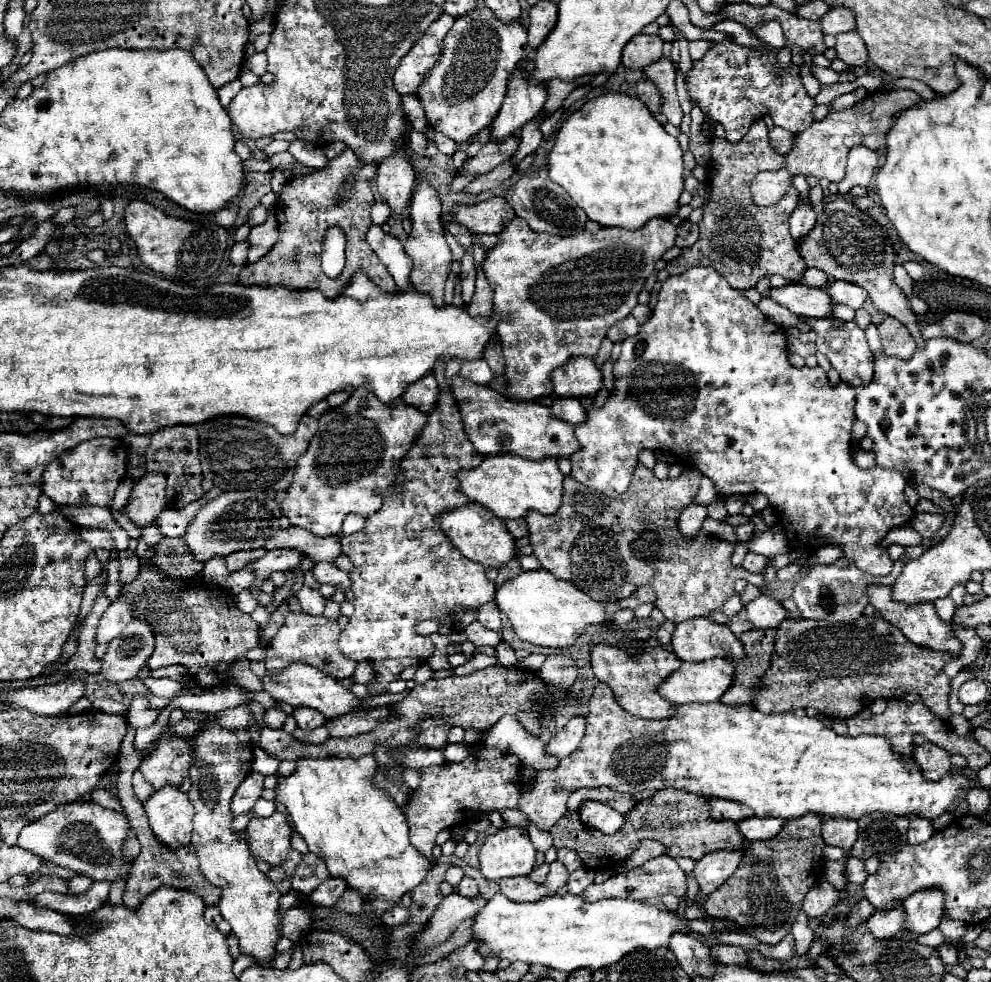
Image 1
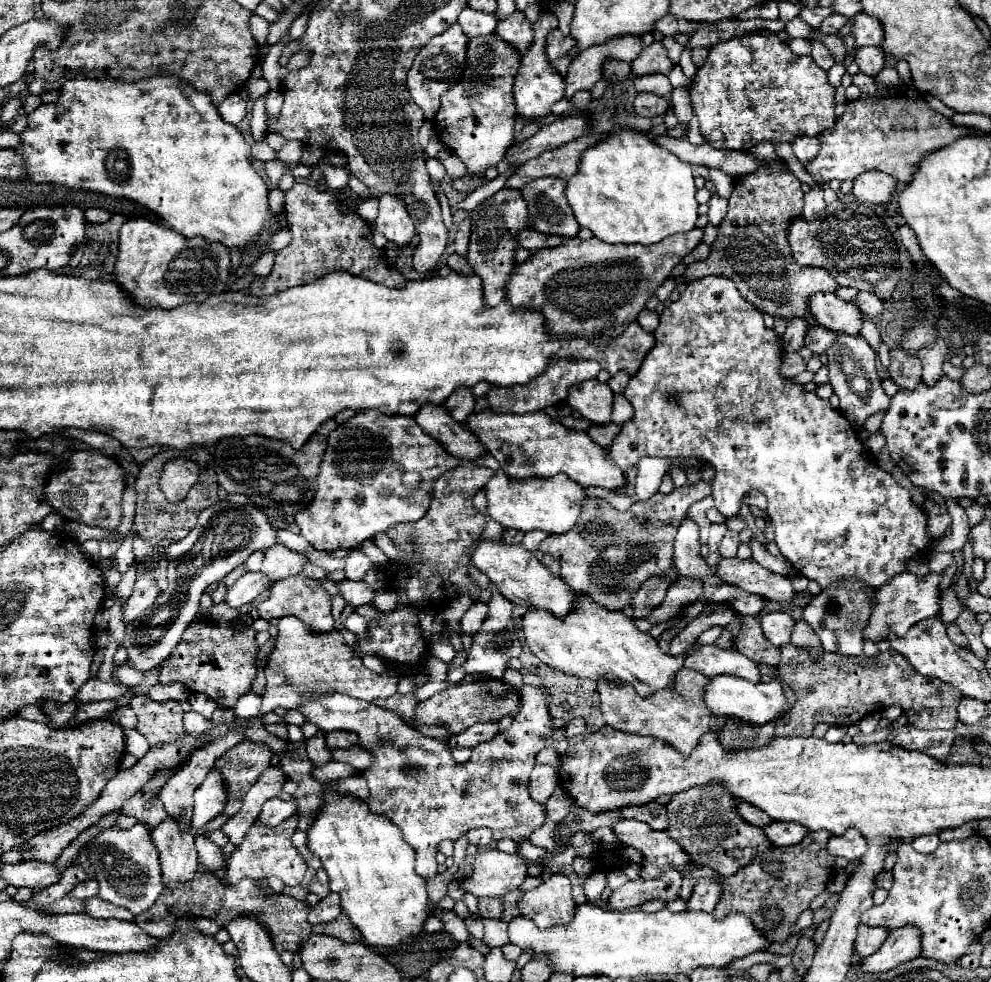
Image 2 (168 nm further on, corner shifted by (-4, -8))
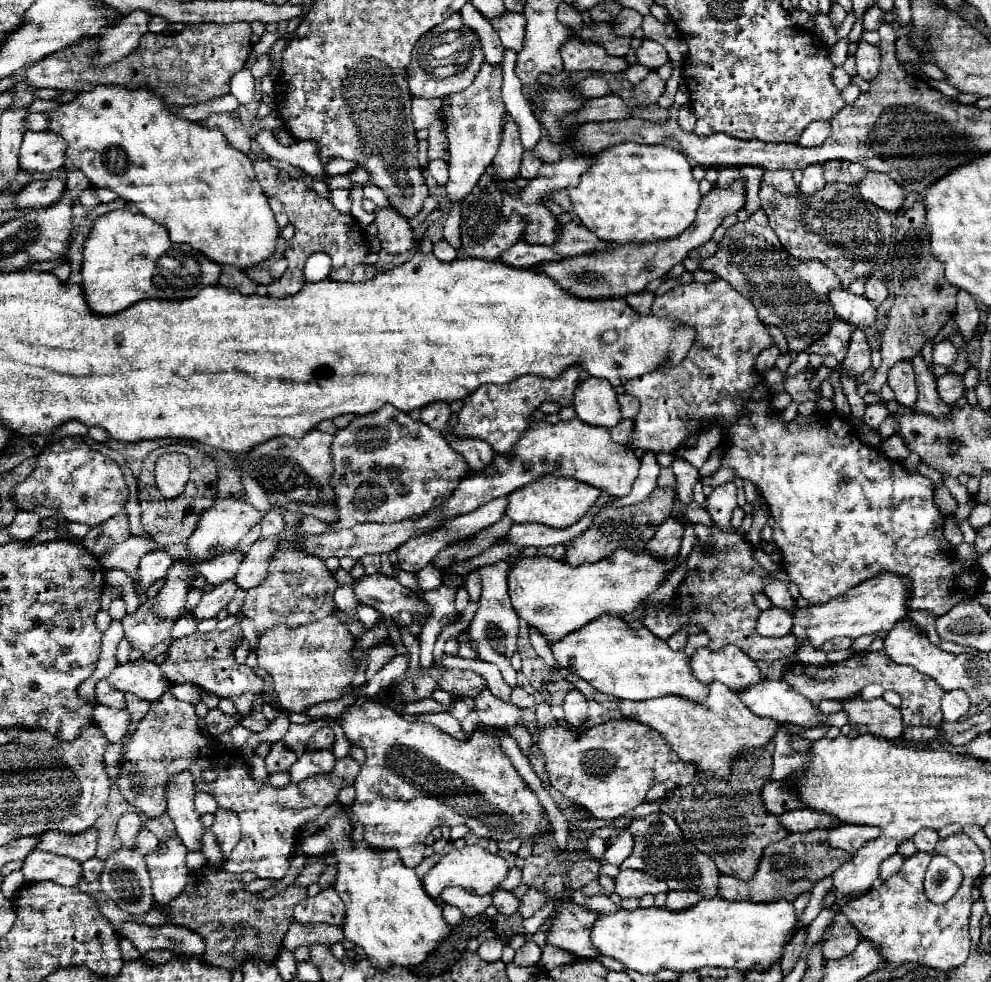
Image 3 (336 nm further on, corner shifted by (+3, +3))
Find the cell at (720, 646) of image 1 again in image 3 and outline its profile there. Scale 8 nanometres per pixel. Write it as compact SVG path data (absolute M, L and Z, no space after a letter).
M702 647L690 659L690 665L698 681L706 685L710 685L712 681L720 681L732 693L740 693L762 681L762 675L756 663L750 657L746 657L746 653L734 647L726 647L722 649L722 653L714 653Z

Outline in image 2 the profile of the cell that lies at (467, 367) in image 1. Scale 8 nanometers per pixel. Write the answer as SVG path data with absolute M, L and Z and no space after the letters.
M461 386L457 388L449 400L445 400L445 406L449 408L451 416L457 420L457 422L465 422L467 416L473 412L475 408L475 396L473 396L473 390L467 388L467 386Z

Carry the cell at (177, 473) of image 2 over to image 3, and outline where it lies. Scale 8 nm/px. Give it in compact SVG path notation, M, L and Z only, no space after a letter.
M168 453L156 461L156 485L166 499L178 497L188 481L190 461L186 455Z

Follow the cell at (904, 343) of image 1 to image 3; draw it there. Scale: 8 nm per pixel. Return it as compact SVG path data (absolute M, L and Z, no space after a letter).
M902 361L898 365L894 365L894 369L890 369L890 377L888 377L888 385L892 387L896 401L904 407L914 407L916 399L918 399L918 391L916 391L916 381L914 381L914 369L910 361Z

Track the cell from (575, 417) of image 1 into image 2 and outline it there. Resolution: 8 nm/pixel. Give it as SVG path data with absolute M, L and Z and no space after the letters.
M593 424L593 426L589 426L587 434L589 434L597 444L607 446L607 444L611 444L613 436L615 436L619 430L621 430L619 424L605 424L605 426L597 426L597 424Z

